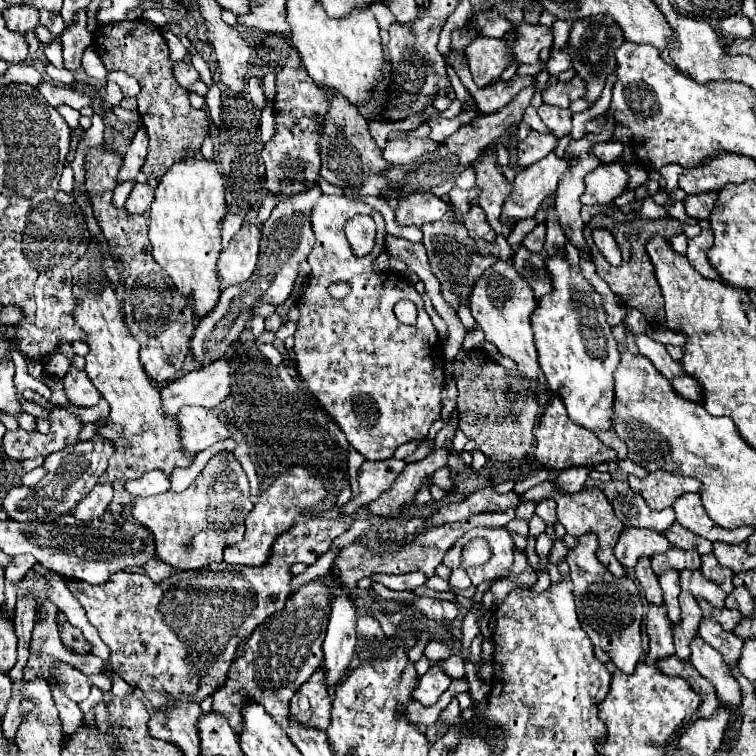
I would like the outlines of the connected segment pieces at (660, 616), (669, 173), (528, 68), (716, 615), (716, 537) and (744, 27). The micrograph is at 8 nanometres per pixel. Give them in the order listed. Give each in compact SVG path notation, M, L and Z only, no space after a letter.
M650 605L648 615L646 615L646 631L650 637L650 651L648 651L648 663L650 665L674 655L672 623L668 621L664 605L662 607Z
M670 163L670 165L664 165L662 169L660 169L660 175L662 175L662 179L666 181L666 191L672 191L672 189L676 189L678 187L678 175L680 175L680 165L676 165L676 163Z
M539 60L535 64L521 64L516 74L518 75L537 75L542 70L546 69L546 63Z
M698 601L700 603L700 609L704 611L704 615L712 617L716 623L720 623L726 631L734 631L734 627L740 623L740 611L736 609L716 609L712 605L708 605L708 601Z
M686 493L684 497L678 497L678 501L674 501L674 511L676 511L676 521L690 529L694 535L704 537L708 541L724 541L730 545L738 545L744 543L754 529L720 529L706 513L702 499L698 493Z
M734 15L728 19L720 21L720 31L728 39L738 39L738 37L750 37L752 35L752 25L750 19L744 15Z

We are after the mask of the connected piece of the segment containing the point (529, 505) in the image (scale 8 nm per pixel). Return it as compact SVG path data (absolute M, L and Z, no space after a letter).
M518 495L518 499L520 499L520 505L516 507L516 517L518 519L530 519L532 513L534 513L534 509L536 509L536 501L524 499L522 495Z

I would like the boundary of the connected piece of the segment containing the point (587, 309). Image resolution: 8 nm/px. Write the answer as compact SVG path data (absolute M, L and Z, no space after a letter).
M556 255L556 257L548 257L548 271L552 273L552 279L554 279L554 291L552 291L550 295L540 297L538 307L536 307L536 311L532 313L532 329L534 329L534 341L536 341L536 349L538 349L540 369L542 369L544 377L546 377L546 381L548 381L550 389L552 389L554 393L558 393L560 399L564 401L566 411L568 411L568 417L570 417L576 425L586 427L586 429L590 429L590 431L594 431L594 433L598 433L598 431L612 431L612 429L614 429L614 427L612 427L612 417L614 417L614 409L612 409L612 405L614 405L614 379L612 379L612 373L614 373L614 369L616 369L618 363L620 363L620 351L618 351L618 345L616 345L616 341L614 341L614 337L612 337L612 331L610 331L610 327L608 327L608 323L606 323L606 313L604 313L604 309L602 309L602 297L600 297L600 295L588 285L588 281L580 275L580 269L578 269L578 267L572 267L572 265L566 261L566 257L558 257L558 255Z

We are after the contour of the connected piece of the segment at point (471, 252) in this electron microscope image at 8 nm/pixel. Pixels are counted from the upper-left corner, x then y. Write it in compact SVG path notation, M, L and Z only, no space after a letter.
M450 205L446 209L446 215L440 221L434 221L422 227L422 233L424 233L422 243L428 251L430 267L442 285L442 295L454 309L458 309L460 299L468 301L468 293L472 291L472 281L476 281L476 277L480 277L480 273L488 269L488 265L494 265L496 257L484 257L476 253L474 241L468 237L464 223L454 217L454 209Z

